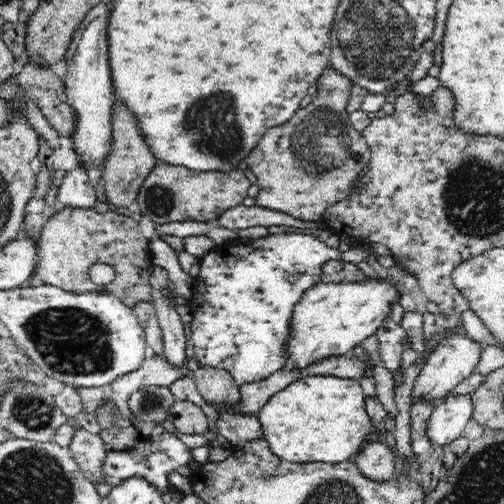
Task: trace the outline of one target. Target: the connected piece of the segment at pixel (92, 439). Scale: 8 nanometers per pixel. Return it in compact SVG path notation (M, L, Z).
M77 426L69 450L85 478L99 484L104 478L103 462L107 454L102 438Z

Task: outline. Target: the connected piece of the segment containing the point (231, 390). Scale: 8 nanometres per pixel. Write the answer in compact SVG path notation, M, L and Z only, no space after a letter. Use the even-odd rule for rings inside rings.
M208 365L200 366L192 377L206 404L214 406L219 416L222 416L222 414L245 413L245 416L258 417L260 411L256 413L252 411L239 412L236 409L236 406L240 408L242 397L240 397L239 385L228 370Z

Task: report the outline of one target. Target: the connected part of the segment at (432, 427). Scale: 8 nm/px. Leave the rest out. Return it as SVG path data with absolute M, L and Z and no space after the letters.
M456 394L438 402L426 424L426 435L433 446L457 443L464 430L472 426L472 409L469 394Z

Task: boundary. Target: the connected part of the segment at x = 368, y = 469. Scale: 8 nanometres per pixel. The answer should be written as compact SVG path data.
M381 441L365 443L354 461L366 477L376 481L389 481L395 476L394 453Z

